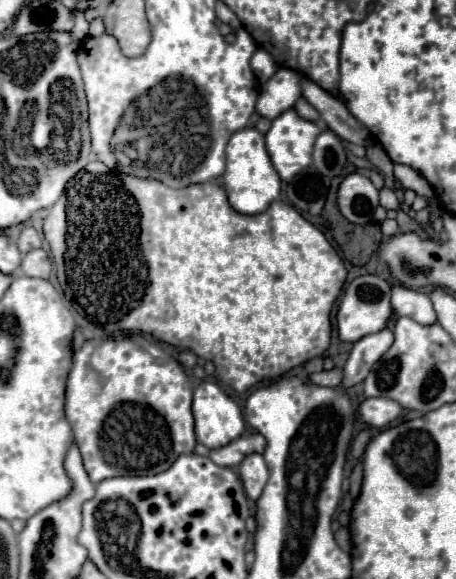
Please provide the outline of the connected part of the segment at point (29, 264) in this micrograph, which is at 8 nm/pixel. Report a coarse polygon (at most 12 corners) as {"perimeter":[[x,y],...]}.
{"perimeter":[[44,250],[24,256],[20,272],[32,278],[50,278],[52,264]]}

